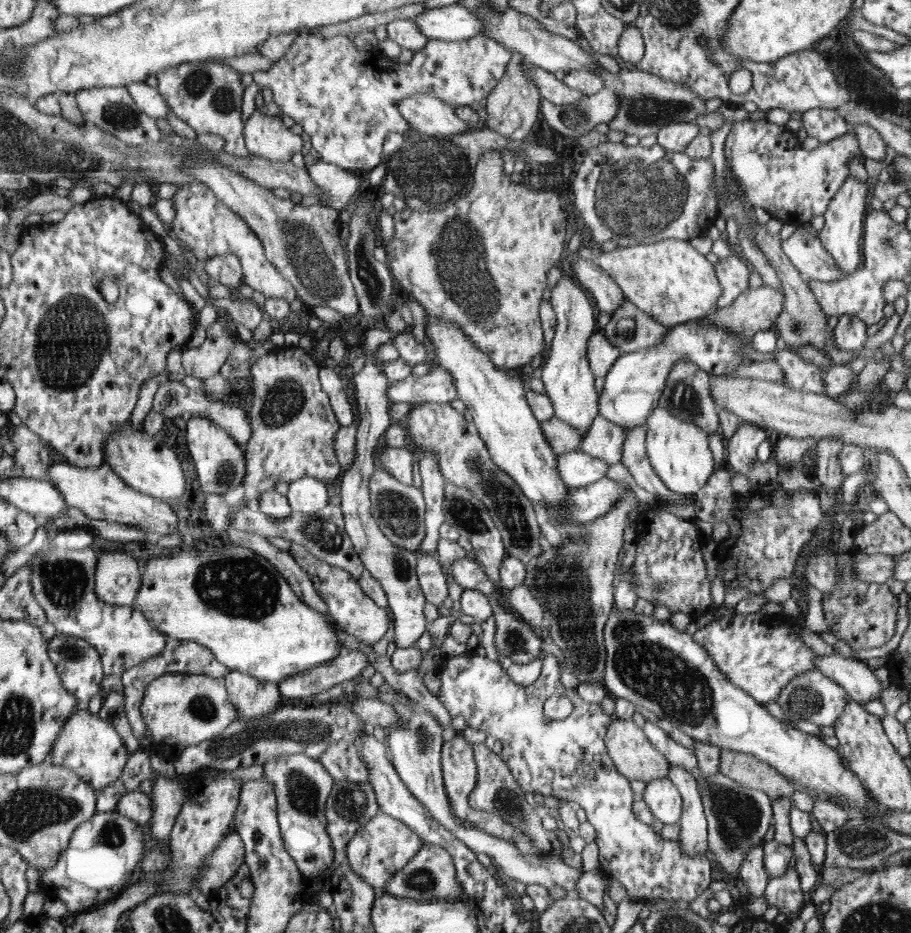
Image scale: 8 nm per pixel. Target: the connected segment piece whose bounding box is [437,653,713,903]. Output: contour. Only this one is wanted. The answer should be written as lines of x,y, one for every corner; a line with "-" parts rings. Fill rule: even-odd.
477,654
456,655
453,657
438,657
437,667
441,671
441,686
438,700
454,718
463,716
468,729
482,730
487,736
494,736
502,743
502,760
510,768
514,780
528,794
555,796
557,799
570,801
576,807
582,807
587,820
596,831
595,843
599,850
599,864
605,873
615,878
626,888
626,896
647,900
665,898
666,901
691,903
696,900
712,882
712,865
706,856
690,858
684,854
683,843
680,840
664,840
654,831
652,825
640,822
632,812
632,790
628,778
608,756
606,738
608,716
604,714
599,704
586,704
578,698
572,698
573,712
566,721
555,721
547,718
547,698
556,695
574,694
574,688
564,688
560,682
560,665
554,655
543,654
541,673
536,681
529,686
514,683
506,673
506,665
498,661
488,660

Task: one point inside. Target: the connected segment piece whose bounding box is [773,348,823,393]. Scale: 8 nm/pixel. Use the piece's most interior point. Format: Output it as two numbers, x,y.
799,374

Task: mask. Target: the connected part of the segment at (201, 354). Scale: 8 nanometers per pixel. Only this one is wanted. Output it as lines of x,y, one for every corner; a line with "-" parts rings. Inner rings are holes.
217,321
207,330
206,339
197,348
182,350
182,366
188,376
209,379
220,372
227,358
250,362
252,349
231,337
230,330

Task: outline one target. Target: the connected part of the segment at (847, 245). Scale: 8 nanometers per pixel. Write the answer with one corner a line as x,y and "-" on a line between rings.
848,174
840,190
834,194
834,198
828,204
828,210
823,214
825,226
822,228
818,238
828,254
834,258
836,266
844,272
844,277
854,274
858,266
862,264
862,254
860,253
860,240
863,237
864,219
868,211
866,210
866,196
868,194
867,180
860,179

